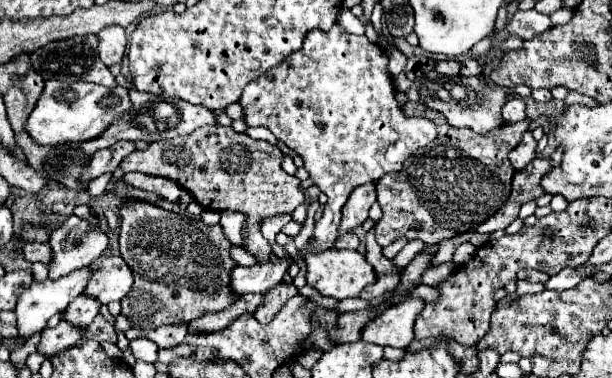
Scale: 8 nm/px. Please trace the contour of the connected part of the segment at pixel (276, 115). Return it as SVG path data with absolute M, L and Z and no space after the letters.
M338 23L330 31L310 31L302 51L288 55L278 67L274 67L274 71L266 71L266 75L260 75L254 83L246 85L240 103L246 111L244 121L250 127L268 127L280 141L284 141L284 145L296 151L304 159L304 167L314 185L328 195L324 215L316 223L312 235L314 243L306 245L300 255L312 253L314 249L324 251L334 245L342 207L352 189L364 183L376 183L386 173L400 171L408 157L436 139L436 125L430 119L406 117L402 113L402 107L396 101L394 77L388 73L388 53L380 45L370 43L366 35L358 37L346 33Z

